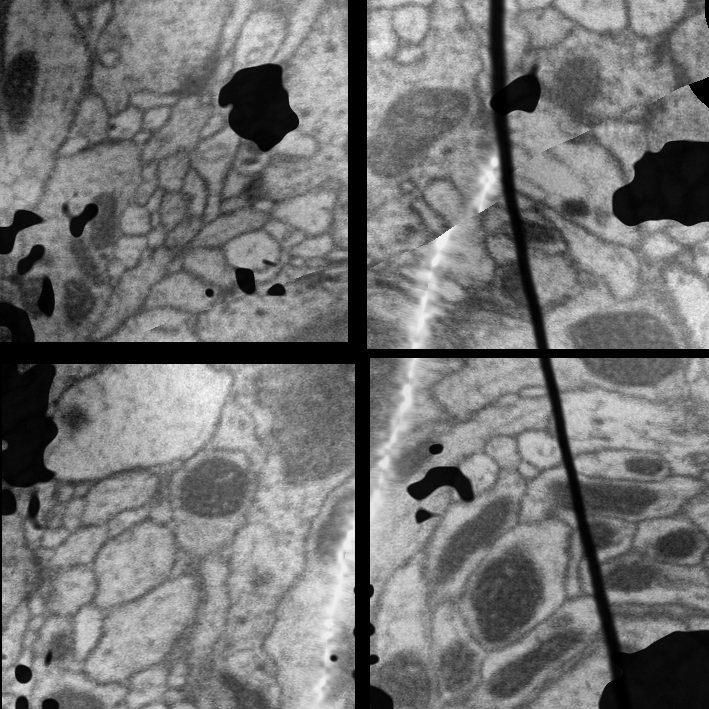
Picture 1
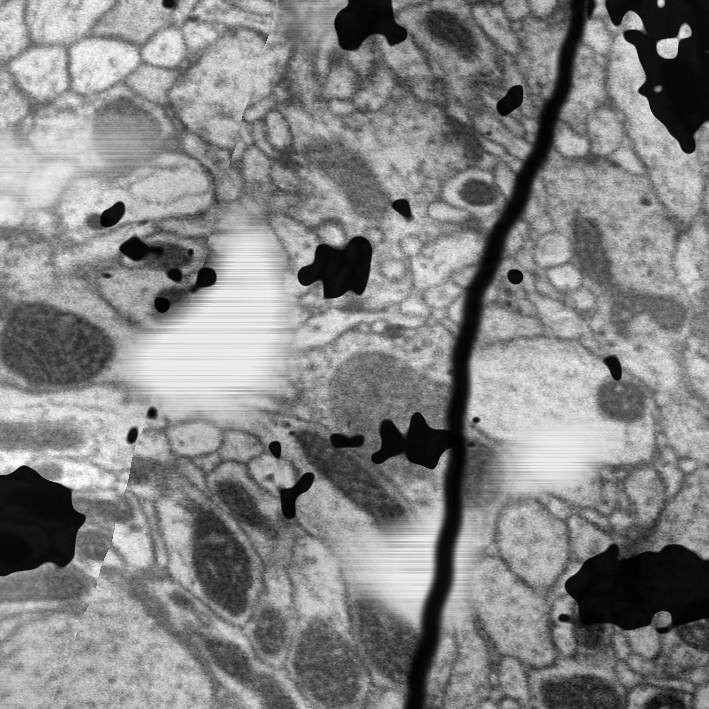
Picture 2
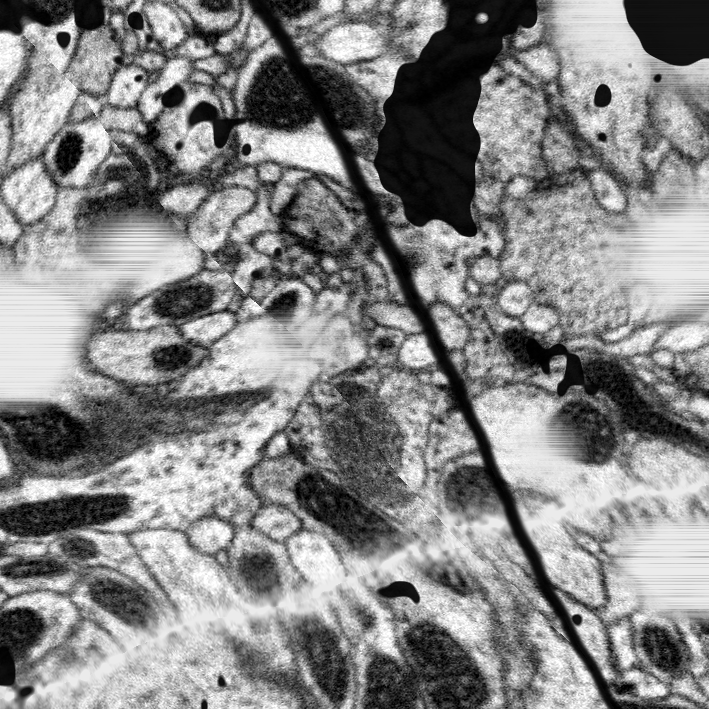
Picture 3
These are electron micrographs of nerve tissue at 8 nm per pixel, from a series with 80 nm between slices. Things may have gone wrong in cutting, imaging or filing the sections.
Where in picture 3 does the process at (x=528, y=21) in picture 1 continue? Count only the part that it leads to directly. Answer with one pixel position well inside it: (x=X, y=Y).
(x=130, y=119)

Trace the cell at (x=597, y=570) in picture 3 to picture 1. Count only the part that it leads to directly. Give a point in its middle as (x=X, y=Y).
(x=134, y=561)

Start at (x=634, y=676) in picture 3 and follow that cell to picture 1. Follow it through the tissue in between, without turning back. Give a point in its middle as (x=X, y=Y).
(x=88, y=619)

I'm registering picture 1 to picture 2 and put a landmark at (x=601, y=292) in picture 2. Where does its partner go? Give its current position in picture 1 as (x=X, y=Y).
(x=96, y=265)

